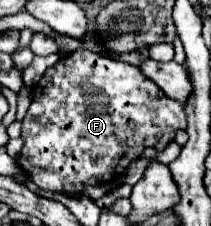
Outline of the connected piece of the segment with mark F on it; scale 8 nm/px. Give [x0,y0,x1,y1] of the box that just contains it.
[17,48,187,196]

